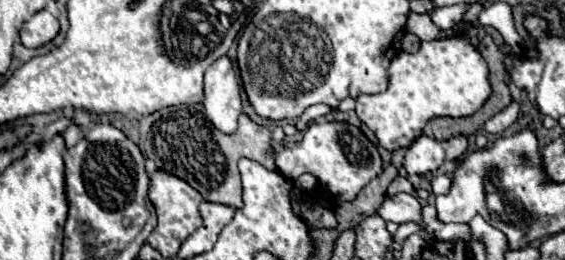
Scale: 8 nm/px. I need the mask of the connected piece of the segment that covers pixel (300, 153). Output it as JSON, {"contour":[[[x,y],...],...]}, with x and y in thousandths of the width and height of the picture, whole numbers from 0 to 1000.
{"contour":[[[556,473],[538,512],[538,535],[524,565],[503,565],[496,588],[485,596],[488,642],[510,681],[527,688],[535,665],[552,665],[577,727],[581,742],[602,781],[602,773],[623,773],[641,735],[644,712],[655,704],[665,673],[676,665],[676,612],[669,596],[669,573],[644,527],[644,512],[616,473]]]}

